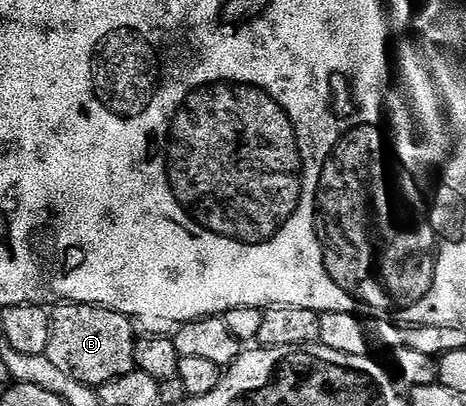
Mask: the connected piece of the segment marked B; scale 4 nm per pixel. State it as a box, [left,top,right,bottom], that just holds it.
[46,305,138,389]

